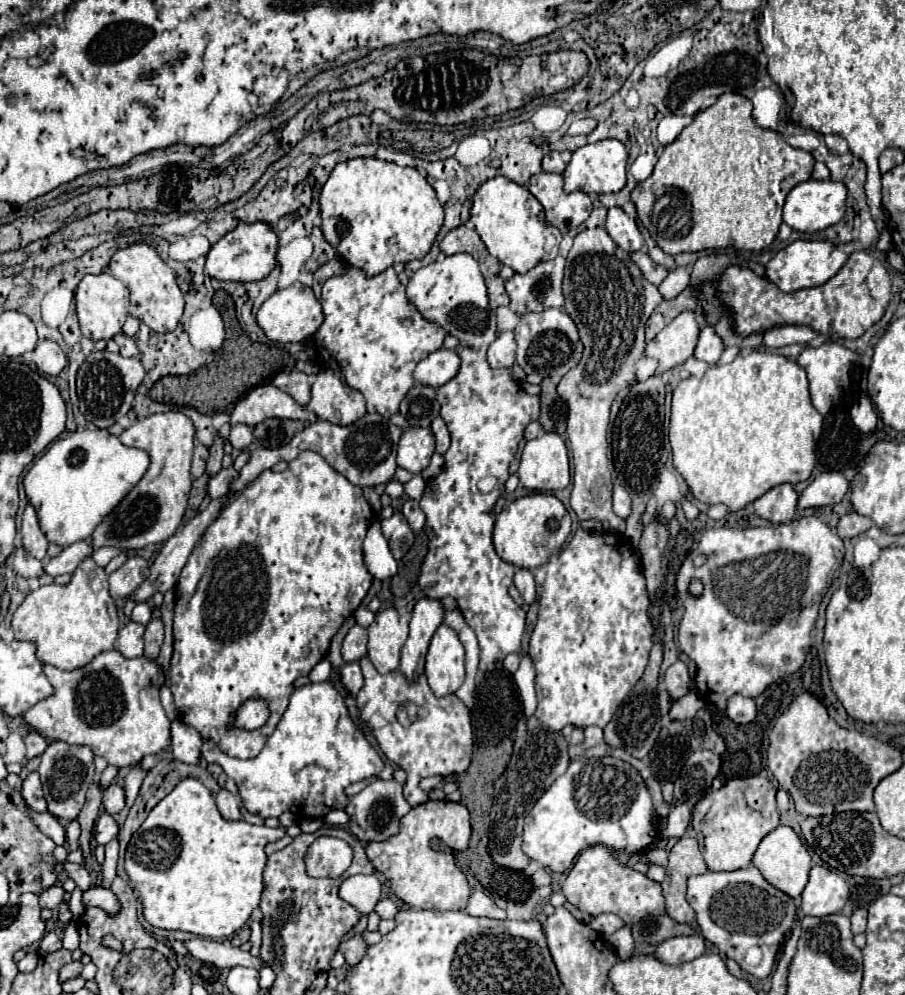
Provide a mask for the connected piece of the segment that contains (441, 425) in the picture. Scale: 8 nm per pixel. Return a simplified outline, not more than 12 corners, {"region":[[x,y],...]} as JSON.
{"region":[[441,417],[431,421],[437,453],[445,455],[451,441]]}

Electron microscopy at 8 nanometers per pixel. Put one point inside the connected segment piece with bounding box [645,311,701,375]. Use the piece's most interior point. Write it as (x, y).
(674, 344)

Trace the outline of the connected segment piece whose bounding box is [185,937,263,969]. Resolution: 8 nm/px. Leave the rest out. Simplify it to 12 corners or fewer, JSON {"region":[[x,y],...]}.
{"region":[[193,937],[187,951],[223,969],[263,963],[223,941]]}

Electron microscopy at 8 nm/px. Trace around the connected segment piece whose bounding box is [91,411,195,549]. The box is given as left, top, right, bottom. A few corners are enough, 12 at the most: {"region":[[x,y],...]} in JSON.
{"region":[[149,415],[119,439],[151,465],[91,545],[145,549],[181,525],[193,421]]}

